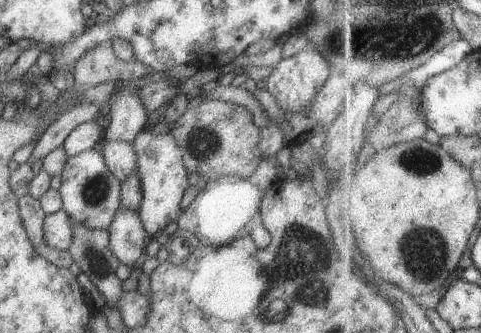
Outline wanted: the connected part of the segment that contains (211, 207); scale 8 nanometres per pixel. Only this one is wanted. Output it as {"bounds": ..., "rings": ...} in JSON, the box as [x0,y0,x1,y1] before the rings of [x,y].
{"bounds":[177,175,271,251],"rings":[[[232,175],[229,179],[219,179],[206,183],[205,188],[197,194],[189,209],[183,210],[177,217],[178,227],[191,231],[209,244],[234,244],[239,238],[249,236],[257,245],[258,251],[271,243],[271,234],[262,220],[261,191],[248,179]]]}

